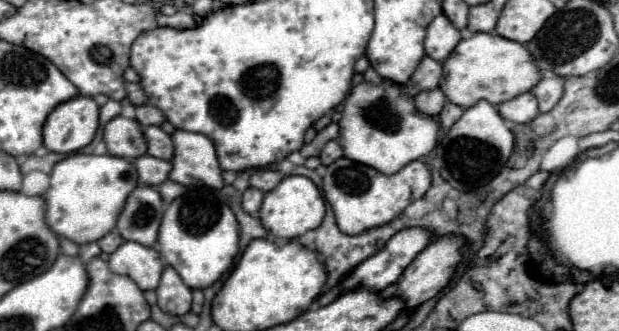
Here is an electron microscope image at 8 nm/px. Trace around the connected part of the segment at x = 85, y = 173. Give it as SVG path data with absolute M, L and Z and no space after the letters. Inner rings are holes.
M72 154L64 160L60 160L52 174L50 174L50 190L44 194L46 200L46 220L50 228L64 238L70 238L76 244L88 244L96 242L98 238L106 236L118 220L118 214L122 212L122 206L126 204L126 198L130 196L130 190L138 186L138 172L134 170L134 162L110 154Z

